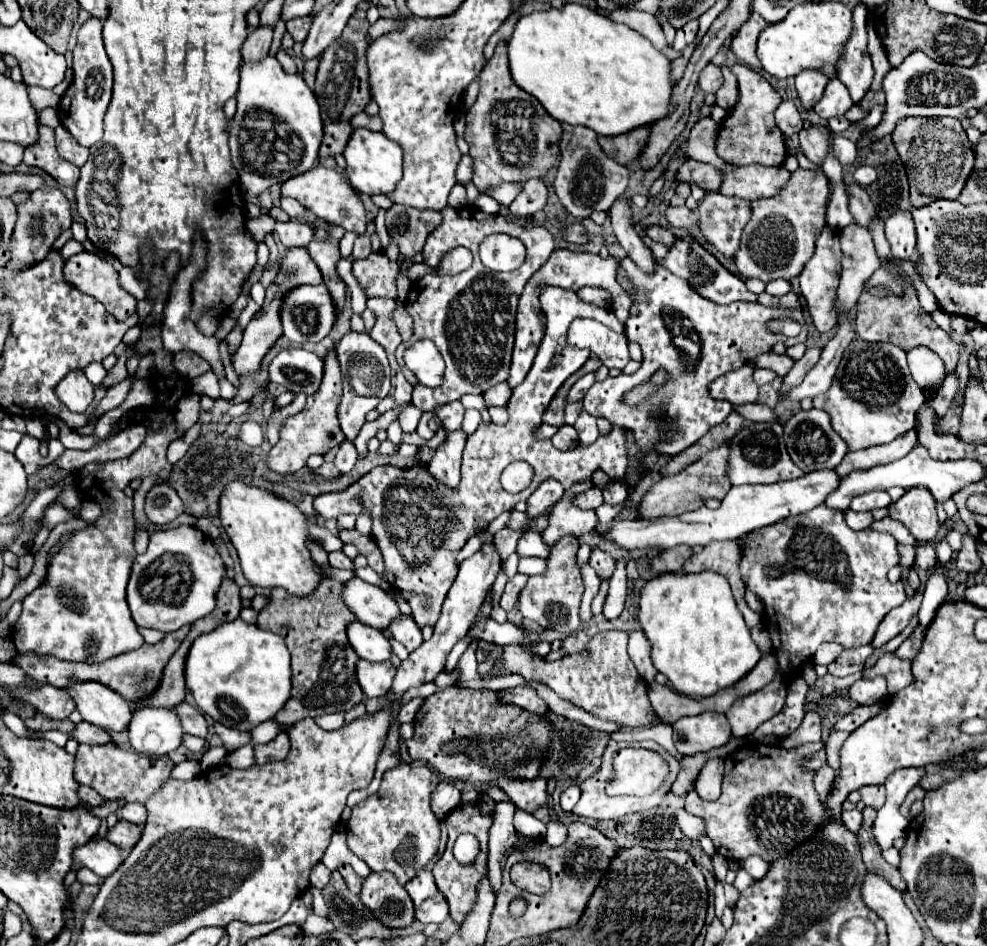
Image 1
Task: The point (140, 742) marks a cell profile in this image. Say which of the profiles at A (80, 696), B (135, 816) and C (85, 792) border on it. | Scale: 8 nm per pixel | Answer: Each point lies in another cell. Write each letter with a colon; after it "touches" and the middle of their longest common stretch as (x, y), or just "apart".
A: touches (130, 720)
B: apart
C: apart

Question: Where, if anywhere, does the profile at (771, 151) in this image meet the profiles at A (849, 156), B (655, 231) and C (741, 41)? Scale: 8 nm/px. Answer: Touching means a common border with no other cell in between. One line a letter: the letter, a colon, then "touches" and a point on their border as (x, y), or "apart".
A: apart
B: apart
C: touches (749, 66)

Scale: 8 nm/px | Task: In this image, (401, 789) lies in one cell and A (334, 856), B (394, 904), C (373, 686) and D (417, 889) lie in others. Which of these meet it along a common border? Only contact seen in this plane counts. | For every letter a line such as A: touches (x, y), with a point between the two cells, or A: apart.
A: touches (354, 852)
B: touches (391, 874)
C: apart
D: touches (414, 876)

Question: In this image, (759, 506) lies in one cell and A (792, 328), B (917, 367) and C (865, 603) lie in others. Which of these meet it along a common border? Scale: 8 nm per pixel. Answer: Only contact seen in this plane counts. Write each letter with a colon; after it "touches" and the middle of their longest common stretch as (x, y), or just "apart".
A: apart
B: apart
C: touches (780, 520)

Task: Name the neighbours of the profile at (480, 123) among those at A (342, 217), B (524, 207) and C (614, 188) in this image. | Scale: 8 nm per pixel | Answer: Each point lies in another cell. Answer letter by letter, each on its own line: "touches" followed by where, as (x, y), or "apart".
A: apart
B: touches (534, 177)
C: touches (558, 146)

